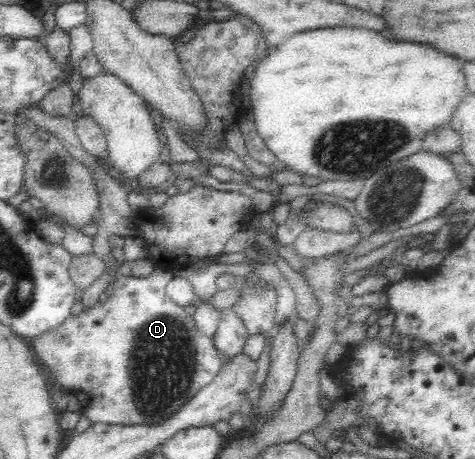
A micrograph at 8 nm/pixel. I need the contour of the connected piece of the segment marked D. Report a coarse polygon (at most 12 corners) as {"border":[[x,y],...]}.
{"border":[[172,271],[33,337],[90,424],[155,424],[224,364]]}

